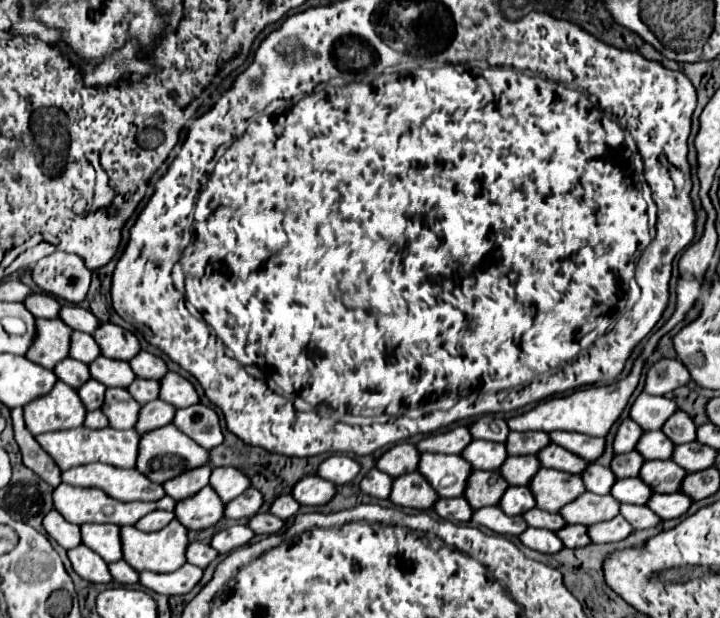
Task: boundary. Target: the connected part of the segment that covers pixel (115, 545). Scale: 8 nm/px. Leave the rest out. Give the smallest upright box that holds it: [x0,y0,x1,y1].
[81,524,121,564]

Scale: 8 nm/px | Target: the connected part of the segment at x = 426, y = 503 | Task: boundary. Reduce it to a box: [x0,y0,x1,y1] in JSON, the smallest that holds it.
[389,472,439,510]

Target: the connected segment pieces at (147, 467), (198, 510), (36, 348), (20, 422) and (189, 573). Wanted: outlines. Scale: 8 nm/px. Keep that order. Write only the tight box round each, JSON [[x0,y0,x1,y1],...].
[[137,424,209,484],[175,486,223,530],[27,320,71,368],[11,408,61,488],[139,564,203,596]]

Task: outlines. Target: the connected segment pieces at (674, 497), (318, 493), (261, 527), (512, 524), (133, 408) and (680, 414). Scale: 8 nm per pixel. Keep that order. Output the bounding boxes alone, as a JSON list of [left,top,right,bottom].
[[647,492,693,520],[293,476,335,506],[249,514,285,534],[471,506,527,536],[101,388,141,430],[661,410,697,444]]

